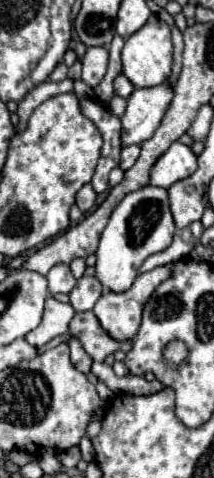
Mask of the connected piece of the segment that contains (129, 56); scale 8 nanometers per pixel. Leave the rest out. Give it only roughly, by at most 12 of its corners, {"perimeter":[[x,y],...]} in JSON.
{"perimeter":[[166,21],[126,39],[122,73],[134,87],[162,85],[172,69]]}

